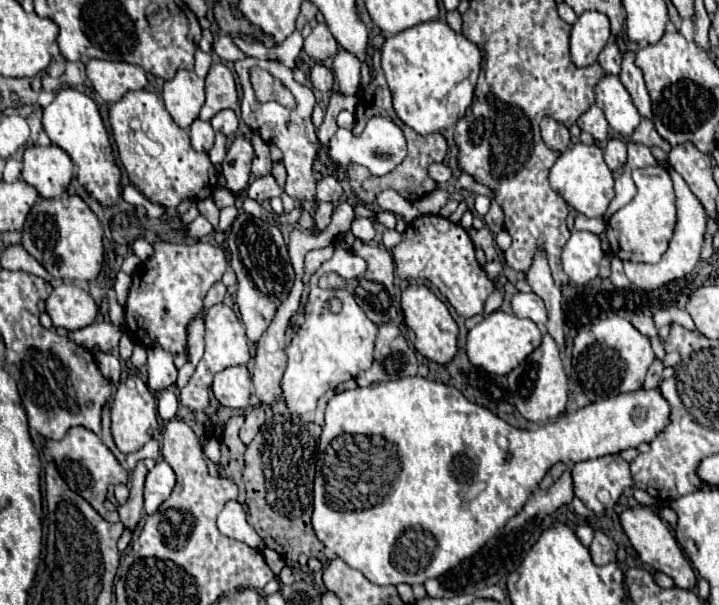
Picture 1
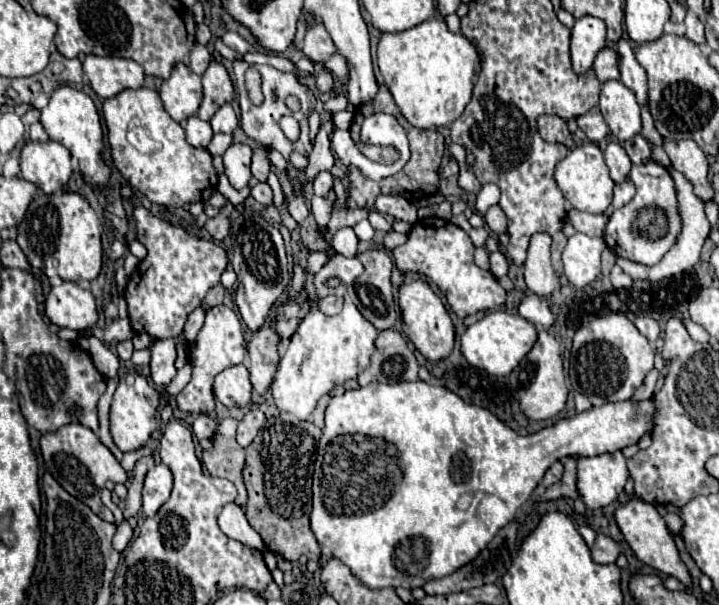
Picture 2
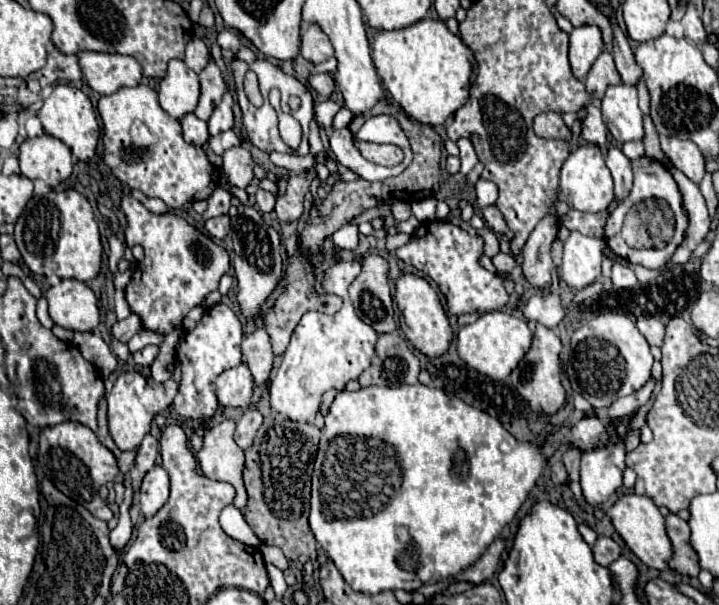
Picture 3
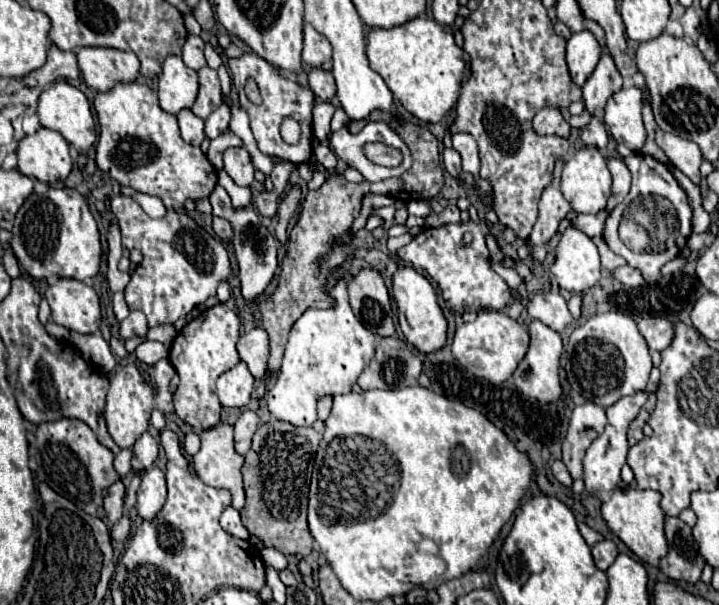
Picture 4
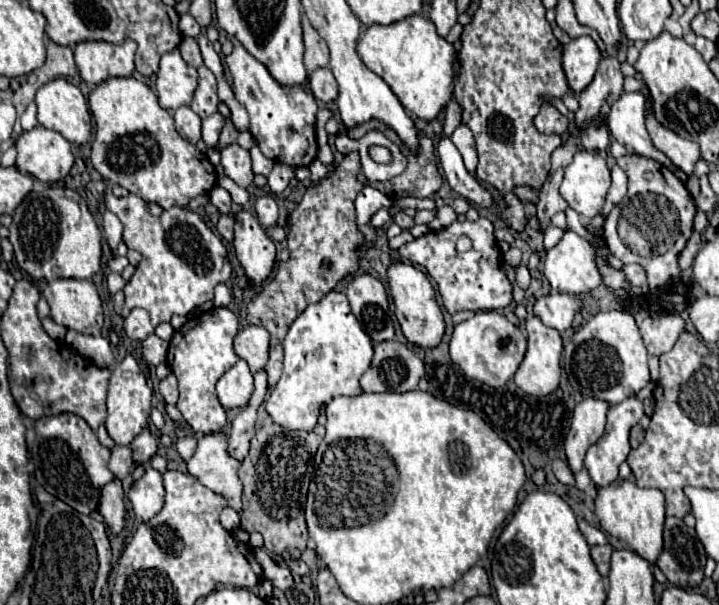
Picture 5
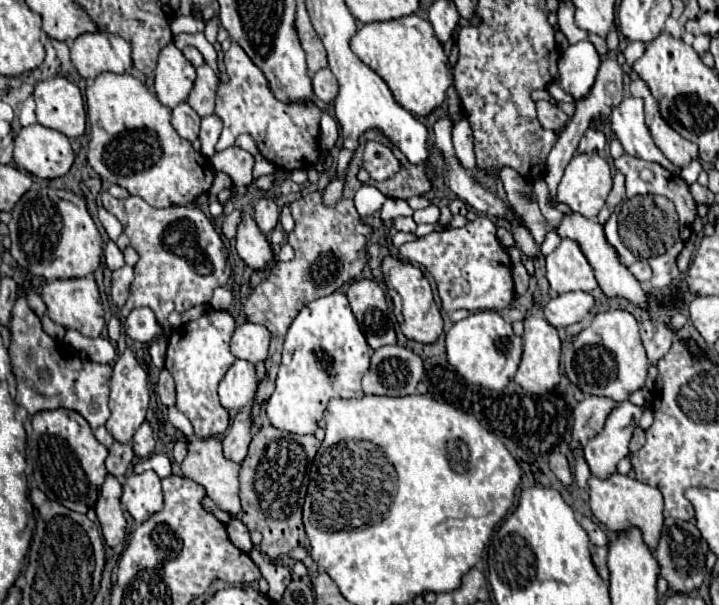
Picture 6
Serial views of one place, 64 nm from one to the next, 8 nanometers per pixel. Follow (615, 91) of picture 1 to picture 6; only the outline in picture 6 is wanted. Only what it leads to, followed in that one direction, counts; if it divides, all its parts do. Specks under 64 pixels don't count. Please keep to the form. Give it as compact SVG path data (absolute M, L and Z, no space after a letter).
M624 96L620 106L612 110L610 116L610 128L618 142L624 146L624 150L630 156L648 160L648 162L658 162L672 174L680 174L680 168L674 166L654 144L646 124L644 124L644 102L642 98L634 96Z

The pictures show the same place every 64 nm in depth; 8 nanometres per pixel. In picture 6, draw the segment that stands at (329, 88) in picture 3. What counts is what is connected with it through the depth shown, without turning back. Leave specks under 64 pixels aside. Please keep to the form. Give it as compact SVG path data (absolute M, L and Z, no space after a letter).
M322 68L312 76L312 90L314 90L314 96L324 102L332 102L336 98L338 82L330 68Z

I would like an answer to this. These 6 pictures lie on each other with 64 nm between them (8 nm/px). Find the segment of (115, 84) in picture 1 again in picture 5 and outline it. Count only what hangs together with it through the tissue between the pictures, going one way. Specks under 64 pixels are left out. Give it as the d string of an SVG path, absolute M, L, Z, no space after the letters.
M132 40L120 46L108 42L80 42L74 48L74 60L82 80L98 86L110 78L132 76L136 70L134 50L136 44Z

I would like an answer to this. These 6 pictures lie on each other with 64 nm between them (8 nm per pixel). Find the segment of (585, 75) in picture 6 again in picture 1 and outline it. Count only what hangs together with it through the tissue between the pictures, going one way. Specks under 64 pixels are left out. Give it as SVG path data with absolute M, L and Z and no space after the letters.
M588 10L578 16L570 34L570 54L576 66L590 66L610 38L610 20L598 10Z

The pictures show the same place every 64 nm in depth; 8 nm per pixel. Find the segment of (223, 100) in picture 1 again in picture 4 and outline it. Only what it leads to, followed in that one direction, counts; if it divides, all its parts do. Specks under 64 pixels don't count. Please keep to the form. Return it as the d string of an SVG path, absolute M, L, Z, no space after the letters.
M204 66L198 70L198 76L200 76L200 92L192 106L192 112L198 118L206 120L222 104L222 90L220 90L218 72L214 68Z

